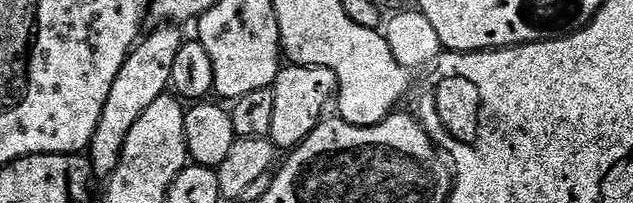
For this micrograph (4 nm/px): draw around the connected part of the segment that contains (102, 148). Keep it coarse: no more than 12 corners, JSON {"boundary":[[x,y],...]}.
{"boundary":[[156,26],[126,58],[86,149],[118,166],[130,126],[169,91],[186,36]]}

